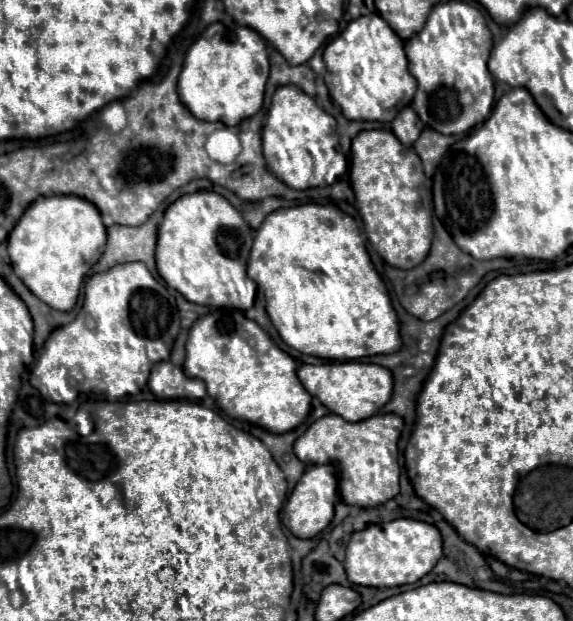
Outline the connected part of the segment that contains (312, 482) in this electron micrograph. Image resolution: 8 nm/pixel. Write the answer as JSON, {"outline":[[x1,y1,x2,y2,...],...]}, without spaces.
{"outline":[[332,464,322,466,310,466,302,478,298,480,294,488,294,496,290,494,282,510,282,524,298,538,314,538,320,534,334,516,334,500,340,499,338,480,336,480,336,468]]}

